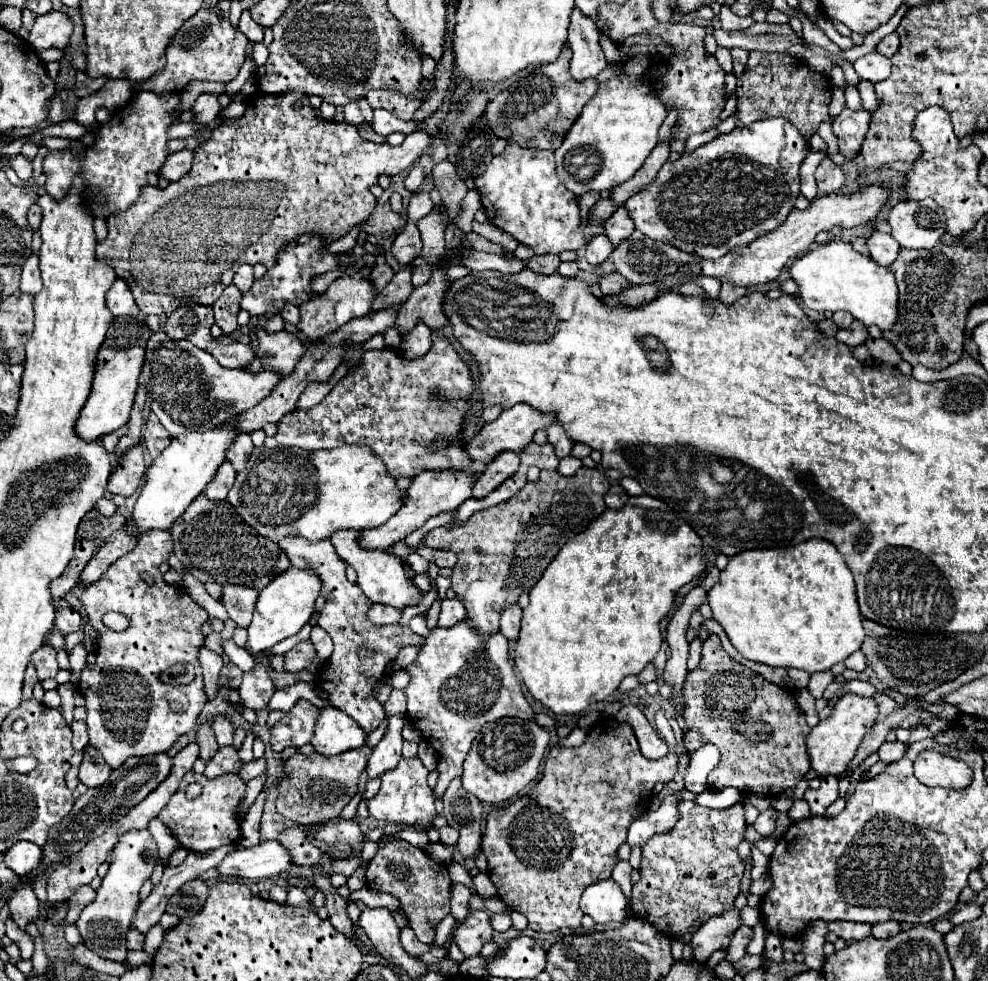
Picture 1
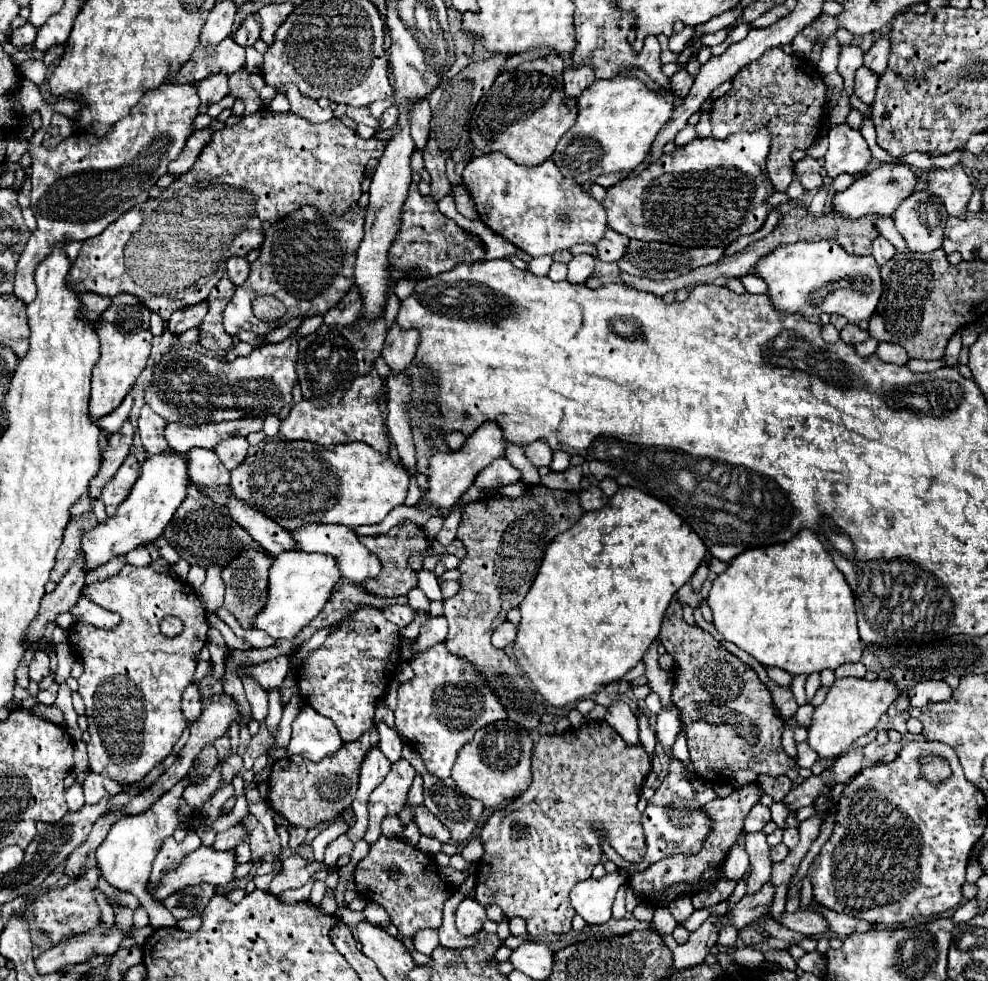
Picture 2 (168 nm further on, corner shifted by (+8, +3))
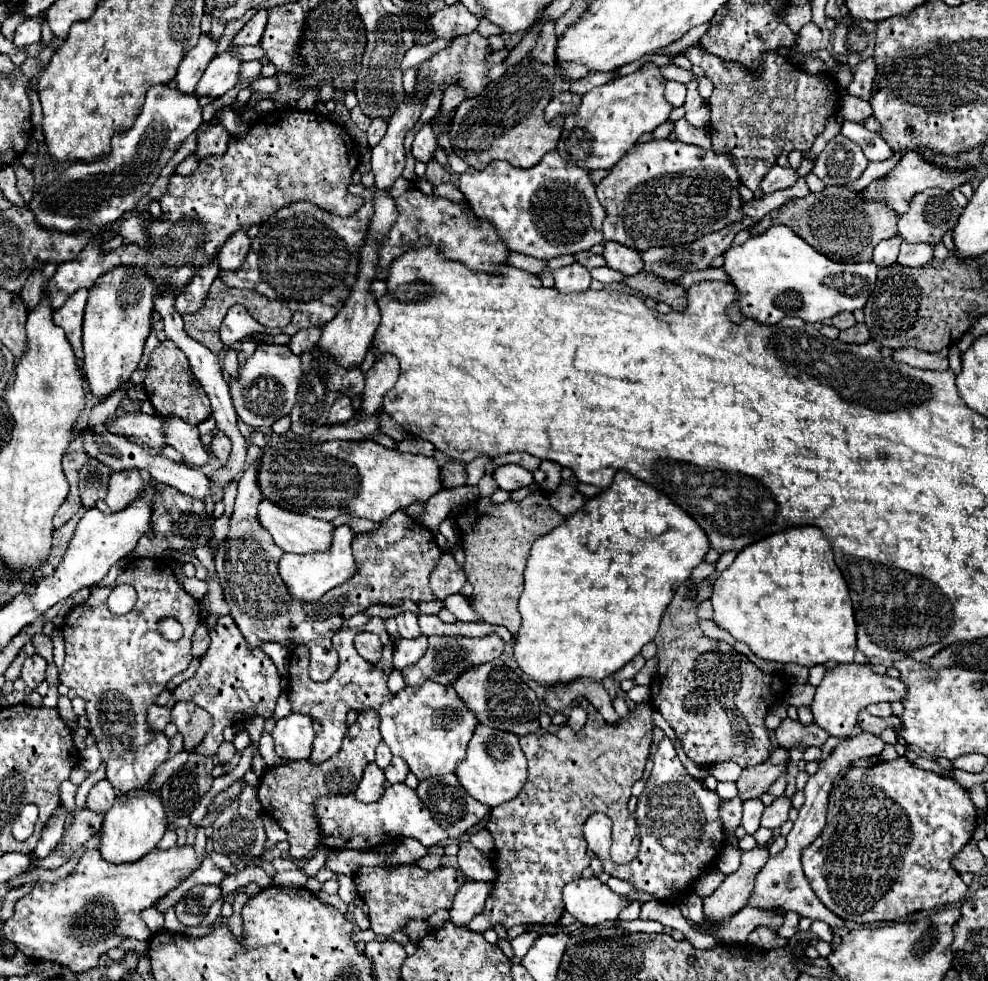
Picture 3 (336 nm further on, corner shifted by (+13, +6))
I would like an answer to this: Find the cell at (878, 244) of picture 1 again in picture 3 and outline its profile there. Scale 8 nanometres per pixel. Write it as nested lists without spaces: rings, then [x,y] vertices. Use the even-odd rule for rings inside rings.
[[[896,235],[892,239],[886,239],[886,241],[880,241],[874,249],[874,263],[878,267],[894,265],[896,257],[898,257],[898,251],[900,251],[900,243],[902,243],[900,235]]]

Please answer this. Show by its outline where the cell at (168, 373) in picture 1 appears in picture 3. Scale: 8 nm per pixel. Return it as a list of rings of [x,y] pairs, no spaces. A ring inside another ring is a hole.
[[[260,345],[240,367],[240,377],[232,379],[230,393],[238,417],[254,429],[270,429],[280,417],[290,415],[296,393],[302,385],[302,363],[286,345]]]

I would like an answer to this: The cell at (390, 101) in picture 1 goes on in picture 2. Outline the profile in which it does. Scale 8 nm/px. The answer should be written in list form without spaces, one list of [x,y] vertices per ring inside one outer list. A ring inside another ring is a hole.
[[[389,106],[389,108],[383,112],[381,120],[379,120],[379,124],[381,124],[381,130],[387,130],[387,128],[391,128],[391,126],[397,122],[397,118],[399,118],[399,110],[397,110],[397,106]]]

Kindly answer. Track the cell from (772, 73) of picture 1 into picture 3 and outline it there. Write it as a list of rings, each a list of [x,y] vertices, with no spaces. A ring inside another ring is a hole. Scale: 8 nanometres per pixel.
[[[688,47],[684,53],[694,65],[700,65],[706,77],[714,83],[714,91],[708,99],[710,107],[710,139],[716,153],[730,155],[734,159],[736,173],[756,197],[760,197],[760,181],[776,157],[790,151],[810,151],[814,139],[824,131],[826,119],[840,109],[838,85],[828,75],[810,75],[800,71],[778,53],[764,55],[764,71],[758,77],[750,77],[746,69],[738,65],[724,65],[722,59],[708,55],[698,47]]]

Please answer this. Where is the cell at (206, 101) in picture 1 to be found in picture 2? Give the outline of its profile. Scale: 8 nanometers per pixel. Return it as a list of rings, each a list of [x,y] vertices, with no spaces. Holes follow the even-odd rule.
[[[217,74],[217,76],[209,76],[205,80],[201,80],[201,84],[197,84],[199,90],[199,98],[201,104],[215,104],[219,102],[223,96],[229,94],[229,86],[227,86],[227,74]]]

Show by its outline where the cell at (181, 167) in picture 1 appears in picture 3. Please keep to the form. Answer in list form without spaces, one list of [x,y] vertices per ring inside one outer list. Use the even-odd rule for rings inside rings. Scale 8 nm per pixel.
[[[208,123],[200,125],[196,135],[198,135],[196,155],[200,159],[208,157],[208,155],[224,155],[226,153],[230,133],[222,125],[208,125]]]

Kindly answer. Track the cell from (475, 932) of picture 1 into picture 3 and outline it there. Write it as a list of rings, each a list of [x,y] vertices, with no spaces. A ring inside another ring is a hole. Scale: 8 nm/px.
[[[466,881],[456,893],[454,905],[450,909],[450,921],[456,925],[466,925],[474,915],[482,913],[492,887],[494,885],[490,881]]]

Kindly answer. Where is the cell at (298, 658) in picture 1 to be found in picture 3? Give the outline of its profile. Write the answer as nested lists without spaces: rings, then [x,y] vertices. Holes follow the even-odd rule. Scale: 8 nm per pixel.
[[[230,615],[218,619],[218,623],[210,631],[210,637],[210,647],[200,659],[200,667],[194,673],[194,677],[184,681],[172,693],[176,701],[194,701],[198,707],[210,713],[212,727],[200,741],[200,745],[194,749],[196,753],[206,757],[218,753],[218,747],[224,741],[224,727],[236,725],[254,715],[260,715],[262,719],[272,719],[276,701],[282,693],[276,665],[260,647],[246,645],[246,639],[242,637],[240,629],[236,627]]]

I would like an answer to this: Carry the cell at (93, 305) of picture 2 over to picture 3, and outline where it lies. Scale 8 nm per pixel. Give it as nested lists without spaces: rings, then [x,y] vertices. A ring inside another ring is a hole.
[[[88,289],[76,291],[58,311],[54,311],[52,321],[60,325],[74,349],[74,355],[78,359],[78,367],[84,365],[84,353],[82,353],[82,319],[84,319],[84,307],[88,299]]]

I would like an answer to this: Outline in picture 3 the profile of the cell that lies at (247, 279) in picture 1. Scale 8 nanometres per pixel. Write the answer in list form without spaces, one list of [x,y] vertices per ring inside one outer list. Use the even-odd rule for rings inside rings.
[[[246,231],[242,233],[234,233],[218,251],[218,261],[220,261],[220,269],[222,271],[234,271],[240,269],[240,265],[244,263],[244,257],[250,249],[250,239],[246,235]]]

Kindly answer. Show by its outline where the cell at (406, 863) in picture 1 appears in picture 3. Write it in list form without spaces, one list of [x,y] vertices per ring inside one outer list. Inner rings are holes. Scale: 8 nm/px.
[[[400,865],[392,871],[386,871],[386,867],[362,867],[356,871],[354,881],[360,899],[370,909],[370,929],[380,937],[390,937],[412,919],[428,919],[438,909],[450,909],[456,891],[464,883],[464,875],[454,867],[440,867],[436,871],[426,871],[416,865]]]

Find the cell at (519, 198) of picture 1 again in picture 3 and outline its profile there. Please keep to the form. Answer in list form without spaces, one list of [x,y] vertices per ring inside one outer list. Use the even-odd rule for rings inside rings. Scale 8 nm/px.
[[[552,149],[546,157],[542,157],[538,165],[530,169],[516,169],[512,165],[506,165],[506,161],[492,161],[484,171],[468,169],[460,177],[460,191],[464,193],[472,211],[478,217],[494,223],[506,247],[516,253],[548,261],[560,255],[576,255],[580,251],[590,251],[592,245],[602,243],[602,221],[606,217],[606,211],[596,199],[590,169],[570,165],[558,155],[556,149]]]

